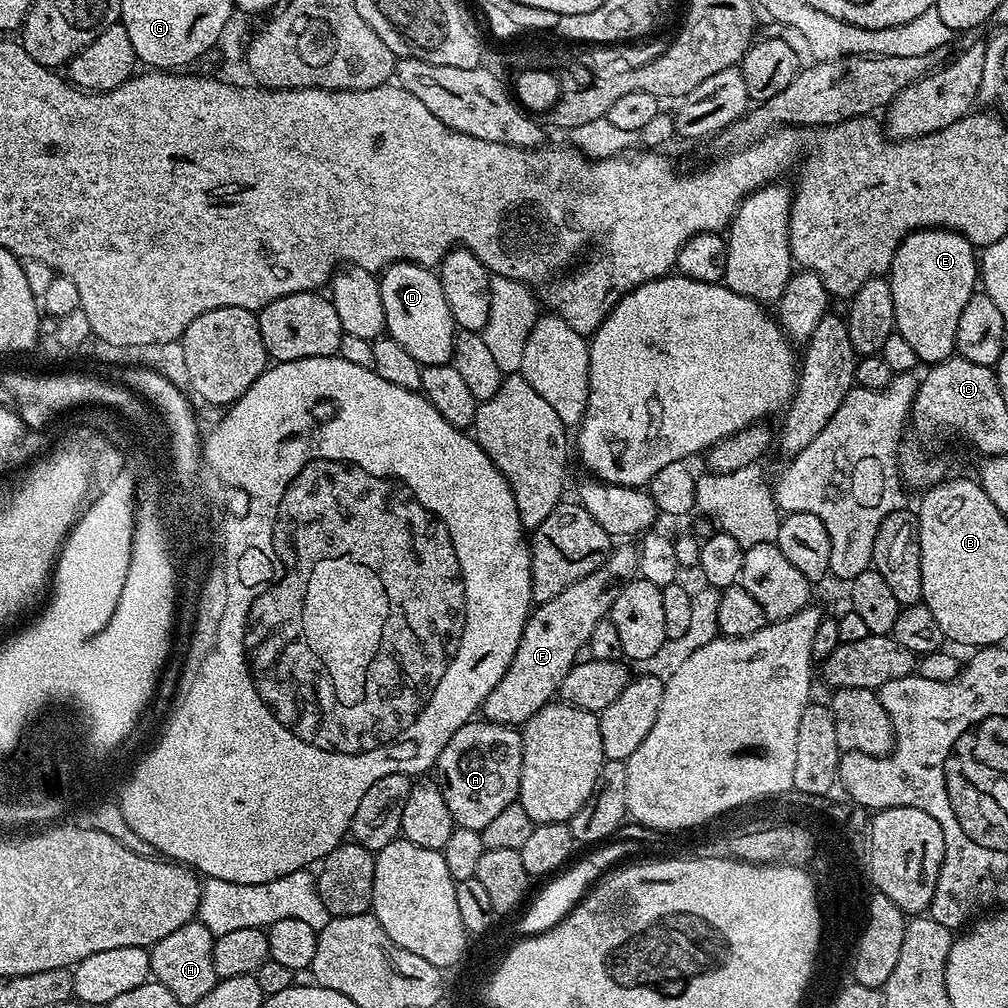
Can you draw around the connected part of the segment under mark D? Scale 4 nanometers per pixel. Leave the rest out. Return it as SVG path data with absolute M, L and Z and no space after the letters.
M405 260L392 264L378 276L382 290L382 310L386 310L384 323L387 335L400 343L420 365L447 364L453 359L456 323L442 294L442 282L431 268L411 264Z

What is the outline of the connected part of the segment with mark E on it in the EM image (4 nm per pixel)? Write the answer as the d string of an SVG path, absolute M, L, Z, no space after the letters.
M918 228L911 232L892 254L890 283L896 315L895 331L902 338L906 338L906 342L910 342L921 365L937 364L955 353L958 319L966 302L975 295L974 286L976 284L977 287L980 276L974 252L975 247L959 232L948 228Z

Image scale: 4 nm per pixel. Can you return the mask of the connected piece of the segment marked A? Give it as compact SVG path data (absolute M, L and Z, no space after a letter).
M483 718L469 720L453 734L450 742L446 742L442 754L436 759L434 776L442 790L442 798L446 798L446 806L450 806L452 819L459 827L481 832L499 812L506 810L506 806L519 797L523 749L520 732L513 725L495 724Z

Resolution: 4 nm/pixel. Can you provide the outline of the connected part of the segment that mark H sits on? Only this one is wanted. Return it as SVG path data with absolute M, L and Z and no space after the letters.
M199 919L191 920L186 926L178 926L174 934L166 934L150 949L152 976L155 983L166 986L181 1006L190 1006L203 998L217 982L214 970L214 937Z

